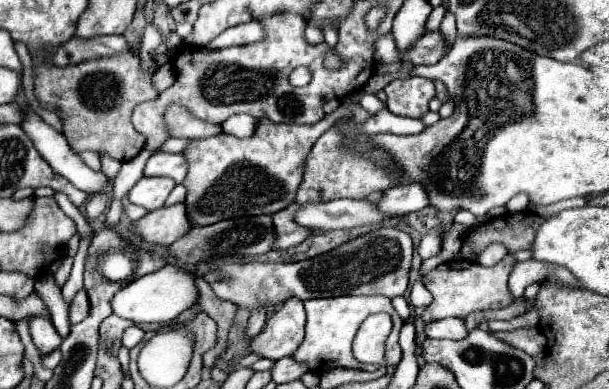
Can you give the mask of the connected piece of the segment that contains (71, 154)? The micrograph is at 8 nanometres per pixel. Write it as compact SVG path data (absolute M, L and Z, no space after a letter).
M28 110L22 126L26 134L32 138L36 150L52 166L54 172L58 172L68 182L72 182L76 188L88 194L96 194L106 188L108 178L102 172L88 168L80 160L80 156L70 148L66 138L60 132L56 132L52 126L48 126L38 114Z

